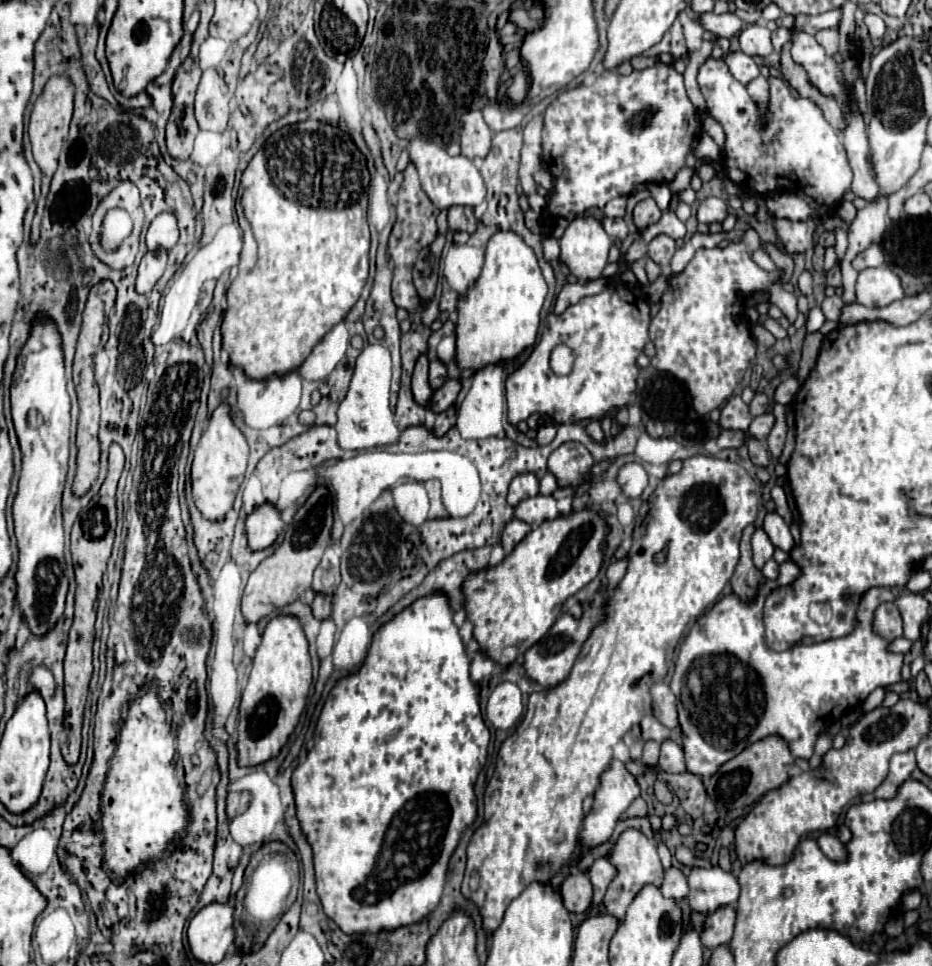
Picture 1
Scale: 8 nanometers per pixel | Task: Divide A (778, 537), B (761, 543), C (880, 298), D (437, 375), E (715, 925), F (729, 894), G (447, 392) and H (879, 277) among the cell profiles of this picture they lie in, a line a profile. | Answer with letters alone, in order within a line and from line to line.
A
B
C H
D
E
F
G

